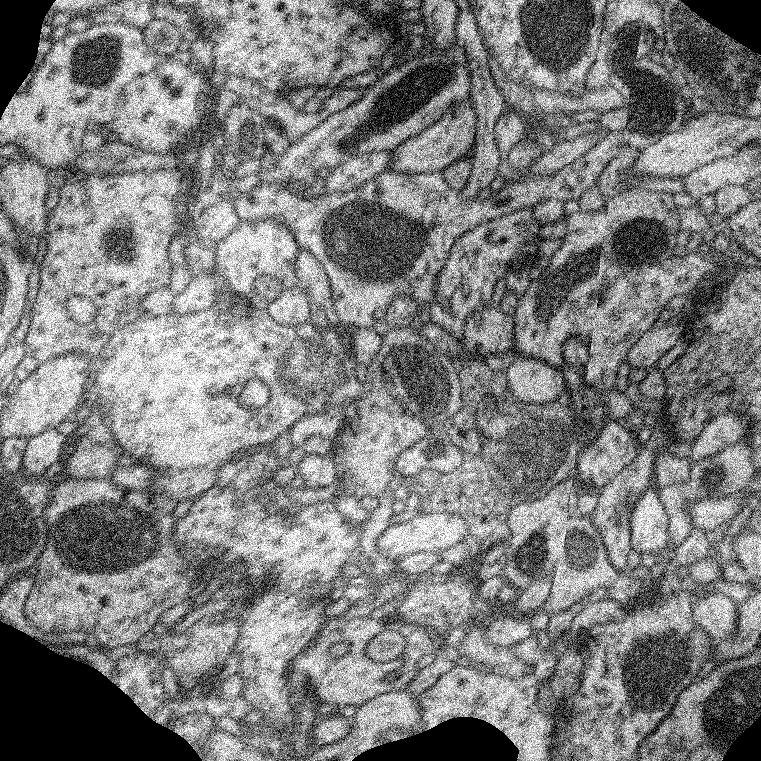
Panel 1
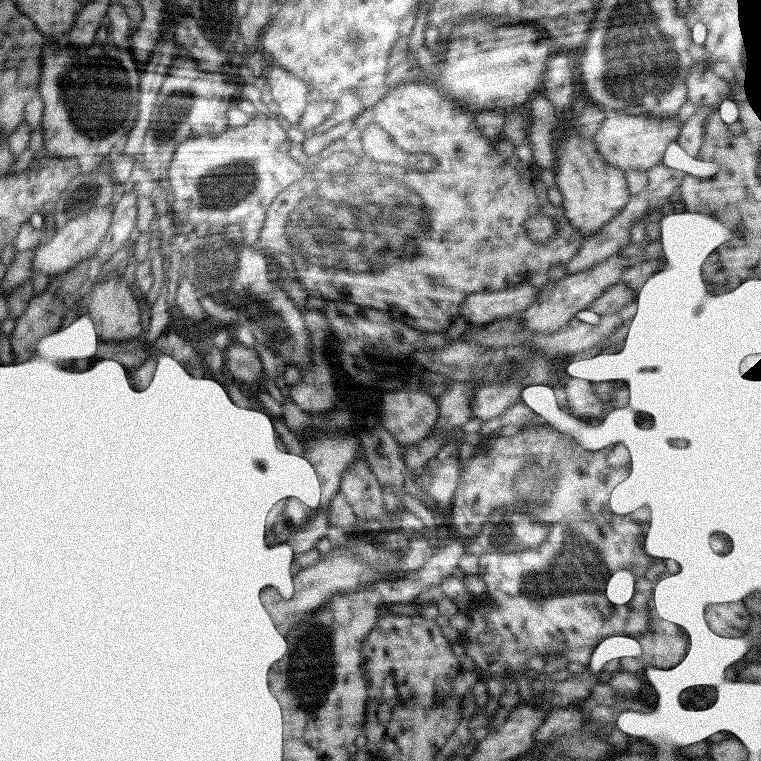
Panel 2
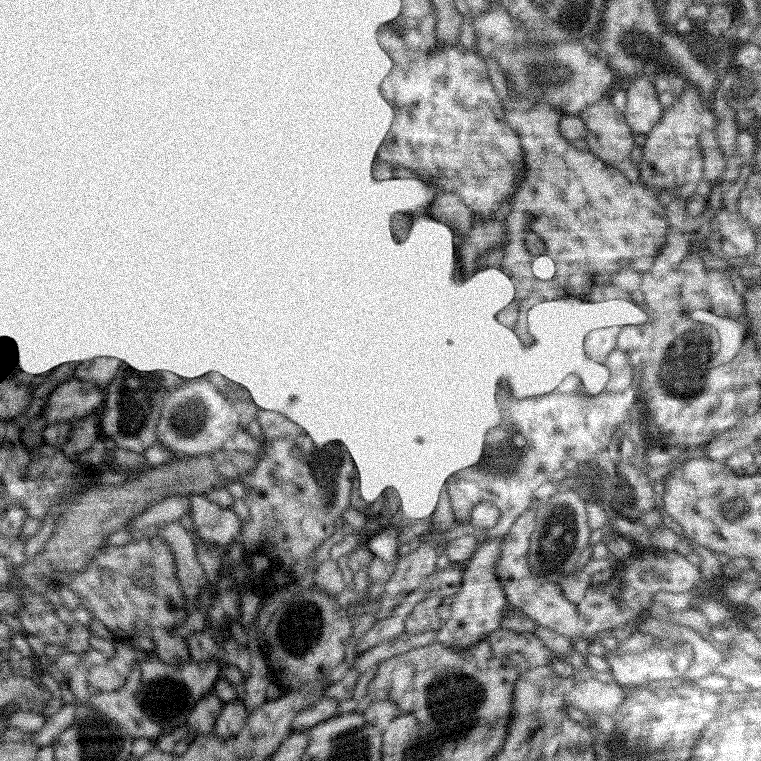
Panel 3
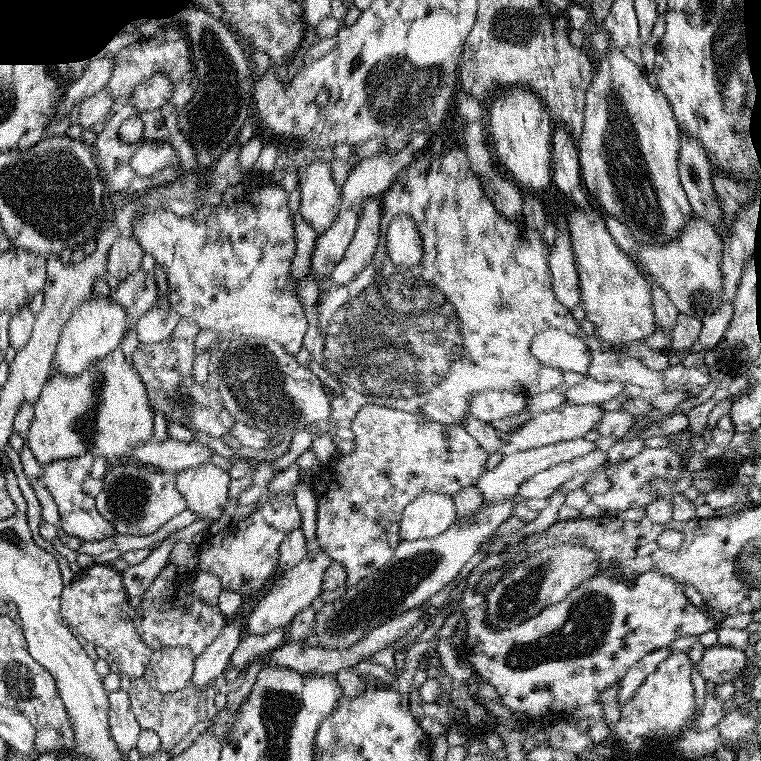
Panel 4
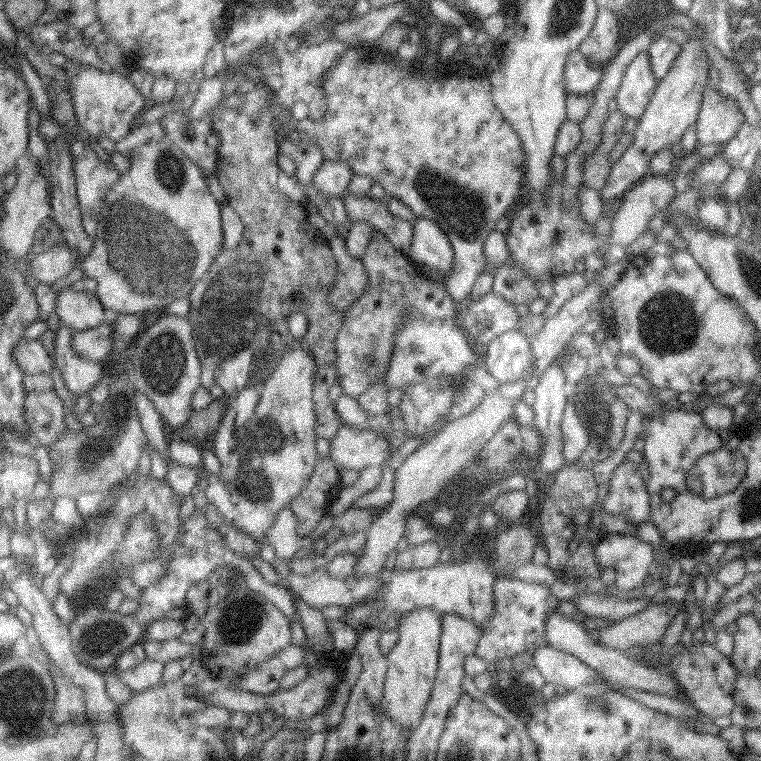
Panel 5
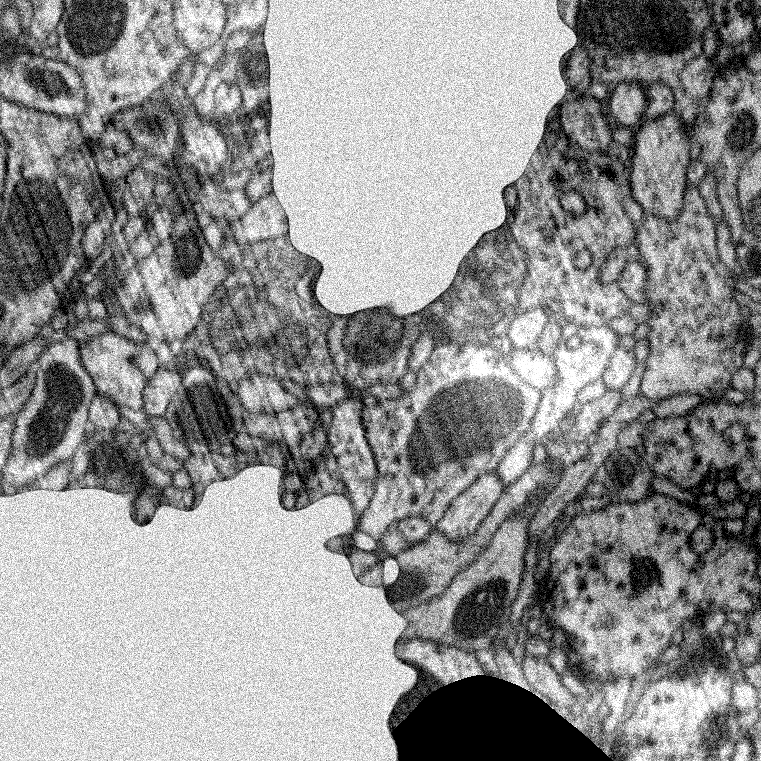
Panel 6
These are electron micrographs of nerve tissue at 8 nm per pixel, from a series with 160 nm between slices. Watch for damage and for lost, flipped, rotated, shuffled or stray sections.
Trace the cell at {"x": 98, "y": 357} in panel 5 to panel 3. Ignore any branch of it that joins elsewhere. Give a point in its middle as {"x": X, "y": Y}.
{"x": 72, "y": 400}

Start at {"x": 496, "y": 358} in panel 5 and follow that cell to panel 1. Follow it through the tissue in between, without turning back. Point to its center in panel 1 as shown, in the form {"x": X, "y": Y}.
{"x": 271, "y": 249}

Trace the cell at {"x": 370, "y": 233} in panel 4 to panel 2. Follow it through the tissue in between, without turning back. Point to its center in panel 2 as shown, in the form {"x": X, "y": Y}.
{"x": 314, "y": 143}

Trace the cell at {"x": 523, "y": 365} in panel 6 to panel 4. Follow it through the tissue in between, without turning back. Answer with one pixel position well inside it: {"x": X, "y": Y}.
{"x": 566, "y": 423}

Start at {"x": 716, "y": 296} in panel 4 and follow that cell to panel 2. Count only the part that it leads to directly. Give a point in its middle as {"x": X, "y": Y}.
{"x": 633, "y": 143}

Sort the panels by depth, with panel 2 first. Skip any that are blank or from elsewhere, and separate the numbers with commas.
2, 4, 6, 1, 3, 5

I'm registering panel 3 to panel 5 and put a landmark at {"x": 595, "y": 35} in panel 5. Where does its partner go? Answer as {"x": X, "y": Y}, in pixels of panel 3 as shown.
{"x": 601, "y": 37}

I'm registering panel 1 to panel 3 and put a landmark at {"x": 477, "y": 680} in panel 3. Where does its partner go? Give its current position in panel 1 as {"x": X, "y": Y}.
{"x": 537, "y": 27}

